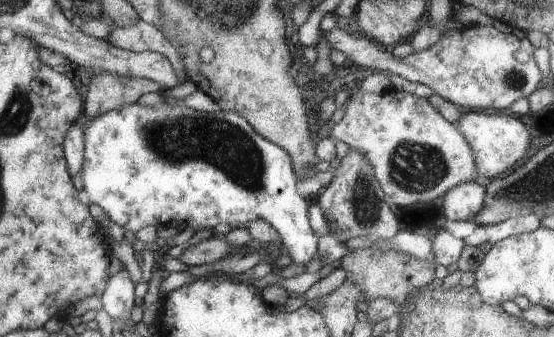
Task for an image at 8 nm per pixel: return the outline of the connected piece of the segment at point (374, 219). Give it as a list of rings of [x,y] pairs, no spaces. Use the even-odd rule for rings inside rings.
[[[349,148],[348,152],[340,160],[338,167],[330,169],[333,177],[329,183],[324,185],[317,193],[317,204],[321,209],[323,217],[329,224],[327,229],[333,232],[332,237],[338,242],[345,242],[352,238],[369,238],[370,240],[387,240],[399,231],[397,221],[390,205],[385,201],[385,195],[380,189],[379,181],[373,176],[372,166],[365,159],[365,156],[354,148]]]

